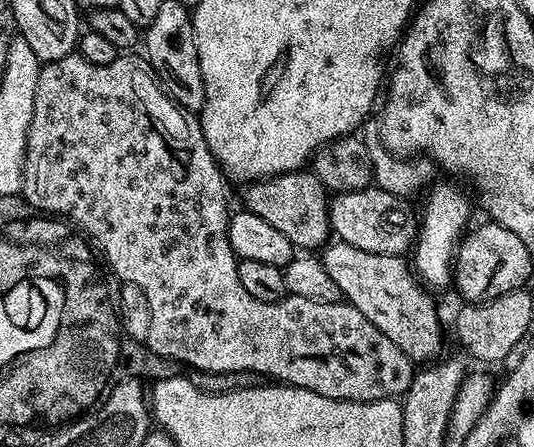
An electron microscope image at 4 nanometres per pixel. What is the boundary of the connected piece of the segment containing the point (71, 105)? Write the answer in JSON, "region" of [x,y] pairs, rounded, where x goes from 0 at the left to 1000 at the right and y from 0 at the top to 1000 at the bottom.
{"region":[[[135,119],[118,132],[86,143],[75,157],[73,188],[66,201],[62,262],[51,291],[51,336],[43,342],[39,436],[45,436],[69,470],[81,472],[73,477],[124,485],[142,510],[157,508],[165,526],[161,532],[180,555],[185,550],[193,559],[204,606],[232,635],[264,647],[277,676],[277,691],[283,696],[277,754],[272,767],[275,776],[285,776],[281,783],[288,792],[328,803],[345,823],[369,830],[414,837],[431,830],[472,830],[474,837],[487,843],[502,839],[507,846],[502,850],[521,852],[530,861],[569,866],[575,875],[594,877],[596,884],[659,902],[702,902],[708,893],[745,895],[749,888],[760,886],[779,834],[768,796],[747,781],[727,754],[721,754],[721,747],[713,745],[713,738],[706,736],[697,718],[687,716],[654,676],[603,678],[562,660],[545,660],[528,669],[524,678],[498,678],[481,673],[481,664],[466,664],[466,655],[459,655],[459,638],[451,638],[448,626],[444,573],[425,539],[429,470],[425,472],[425,454],[418,447],[419,394],[414,389],[414,376],[404,365],[403,349],[390,333],[386,315],[367,295],[363,302],[350,286],[352,260],[345,255],[335,233],[305,201],[294,183],[292,170],[266,139],[262,141],[253,132],[217,128],[204,145],[184,150],[159,136],[154,123]]]}

